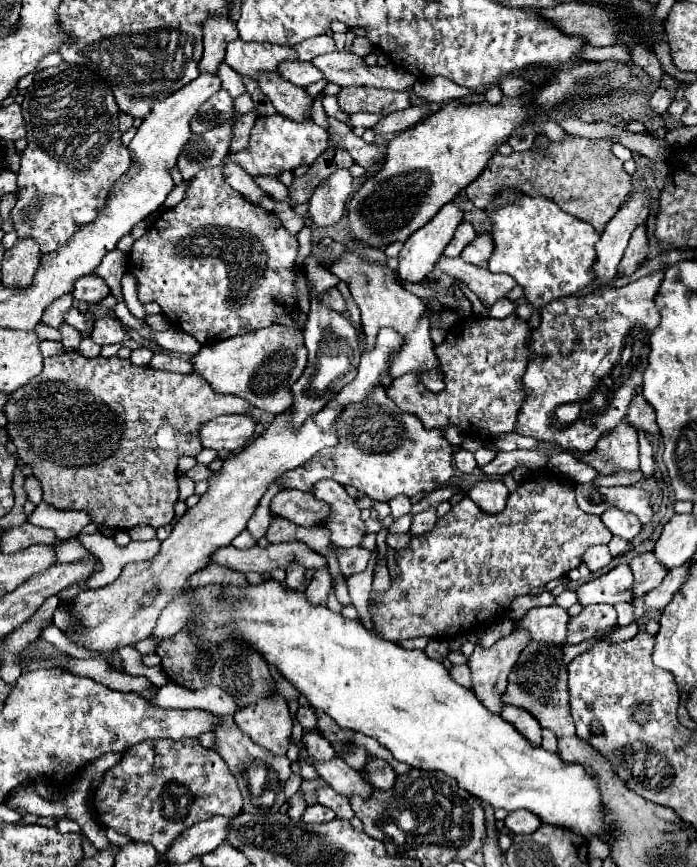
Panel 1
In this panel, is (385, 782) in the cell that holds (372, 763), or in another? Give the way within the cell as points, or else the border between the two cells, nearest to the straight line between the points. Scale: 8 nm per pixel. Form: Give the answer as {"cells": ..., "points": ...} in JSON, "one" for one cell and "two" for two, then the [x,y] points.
{"cells":"one","points":[[374,774]]}

